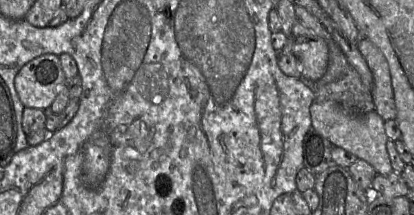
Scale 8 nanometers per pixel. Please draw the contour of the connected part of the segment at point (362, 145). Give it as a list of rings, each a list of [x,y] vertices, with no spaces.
[[[314,101],[310,106],[311,125],[317,133],[328,139],[333,146],[341,147],[354,154],[358,159],[369,163],[378,175],[388,175],[392,172],[386,143],[384,120],[376,111],[366,114],[352,114],[344,110],[334,101]]]

